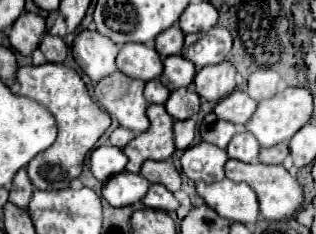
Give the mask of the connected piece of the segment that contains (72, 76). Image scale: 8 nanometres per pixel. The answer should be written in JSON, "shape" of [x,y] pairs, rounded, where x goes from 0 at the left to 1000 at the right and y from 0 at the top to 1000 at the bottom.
{"shape":[[[139,269],[127,286],[63,286],[57,295],[57,406],[108,423],[139,449],[184,526],[184,594],[152,645],[133,645],[89,697],[89,756],[114,808],[209,808],[228,765],[259,739],[272,654],[304,620],[304,603],[348,543],[348,491],[329,483],[278,406],[278,380],[259,329],[209,286],[177,269]]]}

